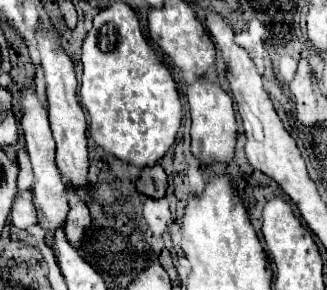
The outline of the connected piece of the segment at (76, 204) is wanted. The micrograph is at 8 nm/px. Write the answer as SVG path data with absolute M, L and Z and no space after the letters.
M72 186L68 188L68 200L70 200L70 212L64 222L64 232L66 232L66 238L78 246L86 228L90 226L90 212L84 200L74 192Z

